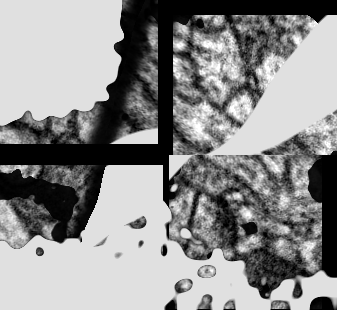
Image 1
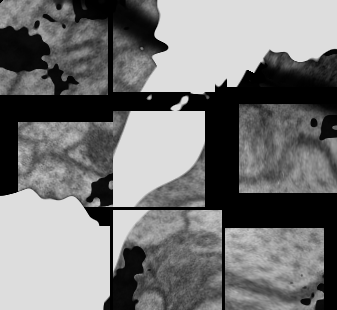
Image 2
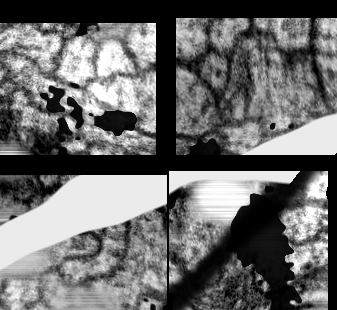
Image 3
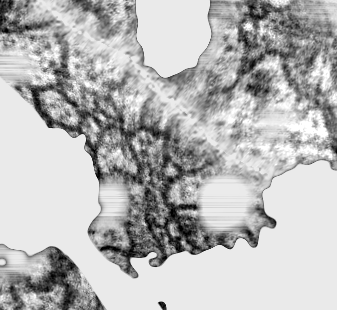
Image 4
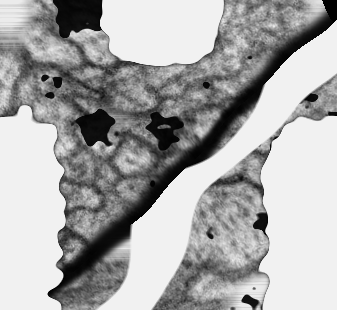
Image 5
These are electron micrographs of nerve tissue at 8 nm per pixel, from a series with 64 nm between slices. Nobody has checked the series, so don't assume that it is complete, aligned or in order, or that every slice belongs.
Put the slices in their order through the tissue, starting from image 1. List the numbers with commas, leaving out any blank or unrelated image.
1, 2, 4, 3, 5

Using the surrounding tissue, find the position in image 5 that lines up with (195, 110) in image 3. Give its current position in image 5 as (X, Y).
(131, 94)

